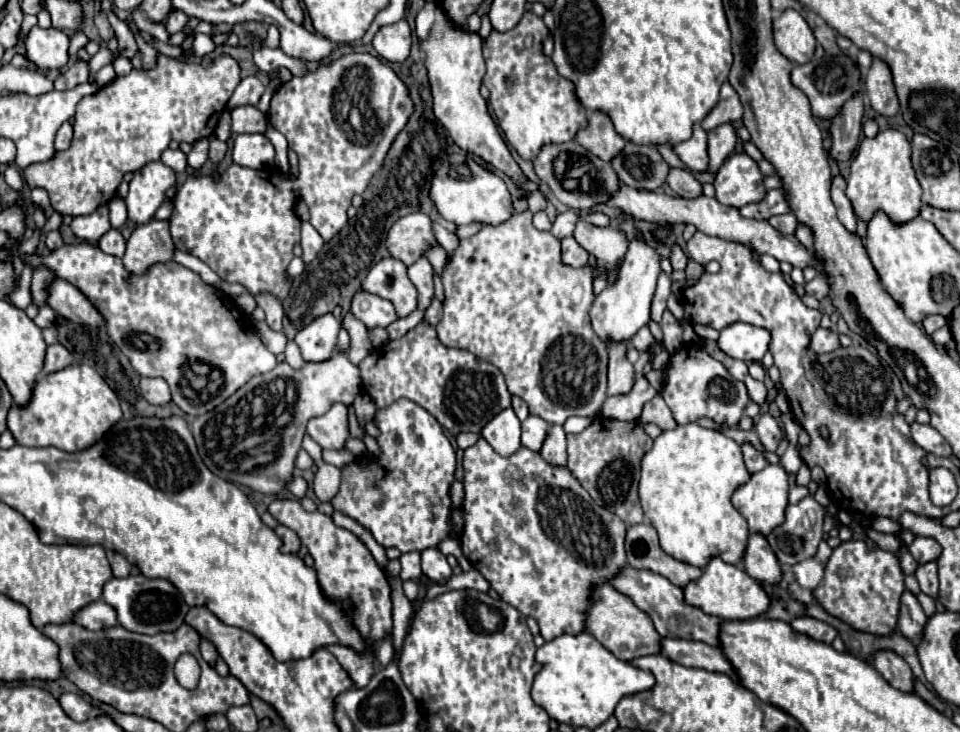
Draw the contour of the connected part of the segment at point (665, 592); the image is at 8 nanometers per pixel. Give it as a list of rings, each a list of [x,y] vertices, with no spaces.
[[[625,567],[625,571],[615,577],[611,581],[611,585],[625,593],[629,599],[633,599],[633,603],[643,609],[645,613],[649,613],[649,617],[653,619],[657,631],[663,635],[663,637],[671,637],[671,639],[691,639],[691,641],[703,641],[711,647],[719,647],[719,631],[721,631],[721,625],[723,625],[723,619],[721,617],[713,617],[713,615],[707,615],[703,613],[701,609],[697,607],[691,607],[691,605],[685,605],[685,599],[683,599],[683,589],[675,587],[669,579],[657,575],[657,573],[651,573],[651,571],[639,571],[639,569],[633,569],[633,567]]]

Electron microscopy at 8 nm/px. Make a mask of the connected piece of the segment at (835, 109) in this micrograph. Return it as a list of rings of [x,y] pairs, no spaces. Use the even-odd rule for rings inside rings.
[[[841,53],[837,57],[827,57],[825,55],[819,61],[809,61],[805,65],[795,65],[795,69],[791,73],[791,81],[793,81],[795,87],[799,87],[807,95],[813,115],[819,117],[819,119],[829,119],[829,121],[841,113],[845,101],[849,101],[851,97],[855,97],[863,89],[861,69],[849,53]]]

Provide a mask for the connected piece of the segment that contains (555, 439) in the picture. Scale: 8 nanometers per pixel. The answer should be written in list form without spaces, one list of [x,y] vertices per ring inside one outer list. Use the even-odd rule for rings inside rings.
[[[551,425],[545,437],[545,443],[541,447],[541,457],[549,461],[551,465],[565,465],[567,461],[567,441],[565,431],[561,425]]]

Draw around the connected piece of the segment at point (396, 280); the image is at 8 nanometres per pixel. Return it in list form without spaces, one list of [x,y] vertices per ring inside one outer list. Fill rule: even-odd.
[[[385,257],[373,265],[359,291],[393,301],[399,317],[407,317],[417,307],[417,289],[407,277],[407,265],[395,257]]]

